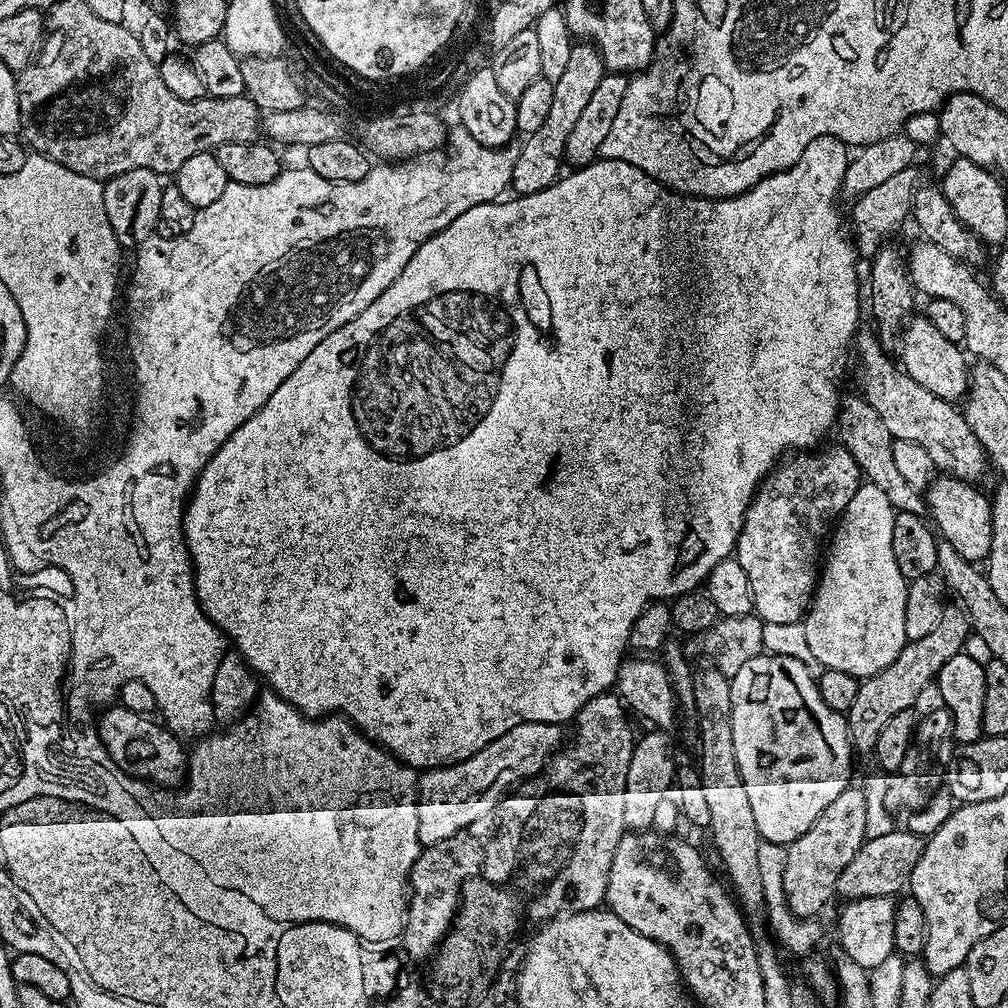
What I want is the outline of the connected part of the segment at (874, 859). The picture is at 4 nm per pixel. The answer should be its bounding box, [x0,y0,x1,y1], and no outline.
[836,830,925,900]

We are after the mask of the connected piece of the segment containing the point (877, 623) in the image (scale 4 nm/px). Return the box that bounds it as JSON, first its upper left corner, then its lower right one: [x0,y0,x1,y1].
[802,482,909,678]

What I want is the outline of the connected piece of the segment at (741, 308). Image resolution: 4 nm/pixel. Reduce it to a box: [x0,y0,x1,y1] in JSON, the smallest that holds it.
[182,136,861,768]

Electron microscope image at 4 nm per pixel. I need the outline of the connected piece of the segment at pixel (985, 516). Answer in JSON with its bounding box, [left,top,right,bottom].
[926,474,992,562]

